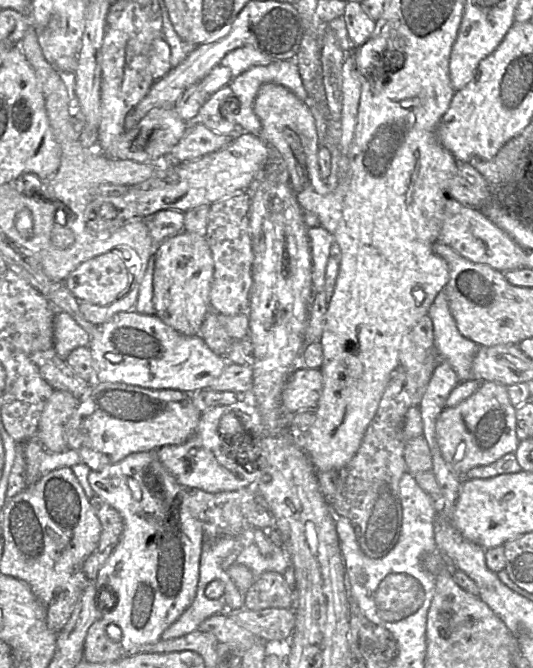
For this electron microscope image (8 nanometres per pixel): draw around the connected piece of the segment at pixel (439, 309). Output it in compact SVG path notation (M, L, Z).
M444 291L438 293L426 314L433 323L434 348L439 360L445 360L451 365L459 382L475 379L472 363L480 345L460 333Z

